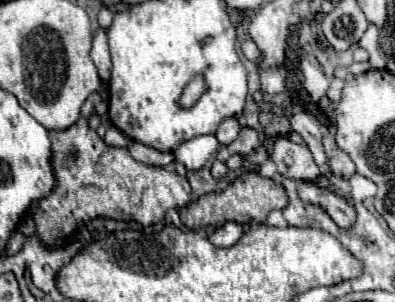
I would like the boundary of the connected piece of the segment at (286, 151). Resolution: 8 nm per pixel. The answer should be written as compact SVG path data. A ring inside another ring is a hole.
M289 139L275 141L271 159L283 177L289 177L295 181L315 181L321 175L309 149Z

